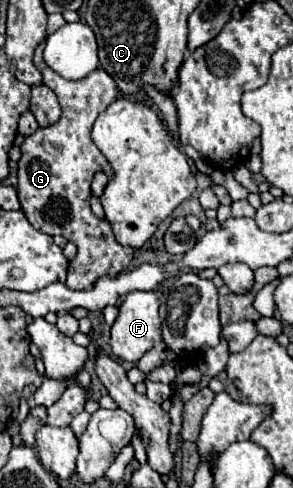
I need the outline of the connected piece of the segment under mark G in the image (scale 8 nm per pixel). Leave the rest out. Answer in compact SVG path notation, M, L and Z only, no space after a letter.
M45 41L37 45L33 63L41 71L43 83L57 95L62 114L55 125L37 129L33 135L25 137L21 145L17 193L21 209L35 229L41 229L47 235L63 235L77 245L77 257L69 263L65 285L69 285L69 289L91 289L97 277L115 277L125 271L133 259L133 251L115 241L109 221L97 219L89 209L91 181L95 173L105 171L109 179L113 177L109 161L95 147L89 133L97 115L117 99L117 85L103 69L95 69L81 81L63 79L43 61L43 47Z

